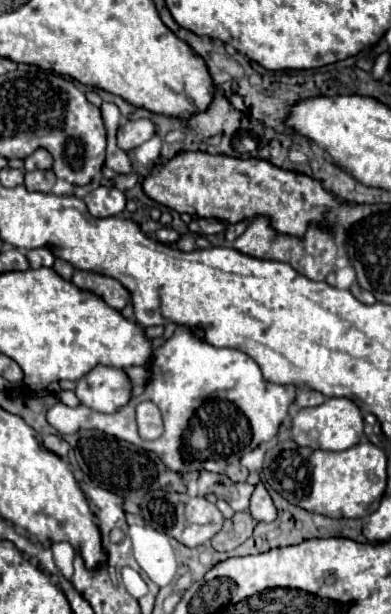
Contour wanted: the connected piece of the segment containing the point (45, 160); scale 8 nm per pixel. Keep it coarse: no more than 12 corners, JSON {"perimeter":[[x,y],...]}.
{"perimeter":[[36,149],[26,157],[26,171],[50,169],[52,155]]}

